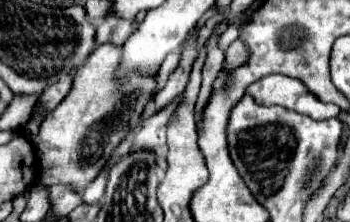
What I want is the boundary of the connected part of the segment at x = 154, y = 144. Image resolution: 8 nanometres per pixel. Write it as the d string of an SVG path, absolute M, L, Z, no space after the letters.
M177 95L167 107L149 113L143 119L143 125L141 125L141 129L137 133L137 139L135 139L135 151L139 151L139 149L157 151L161 145L165 145L167 125L171 121L171 117L175 115L175 109L179 107L181 101L183 101L183 95Z

